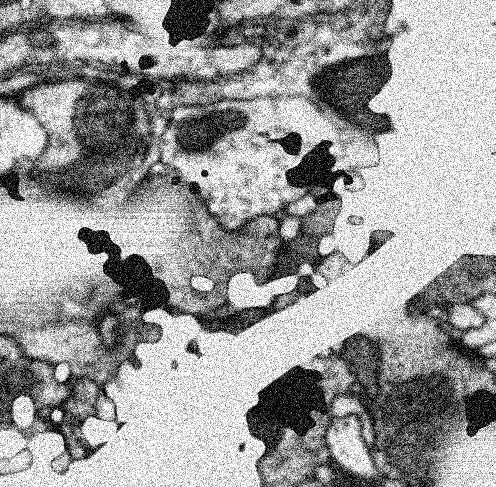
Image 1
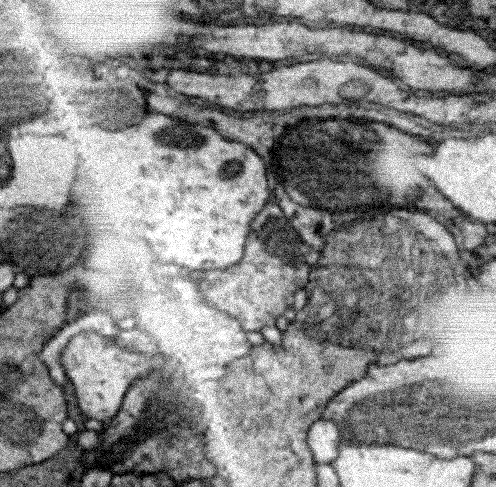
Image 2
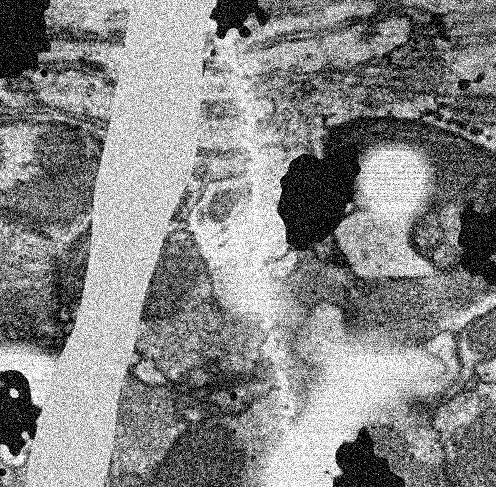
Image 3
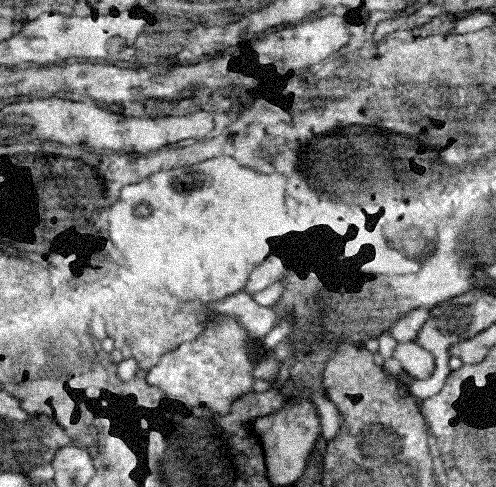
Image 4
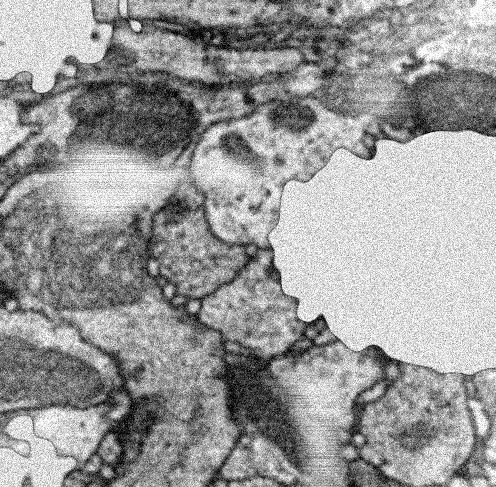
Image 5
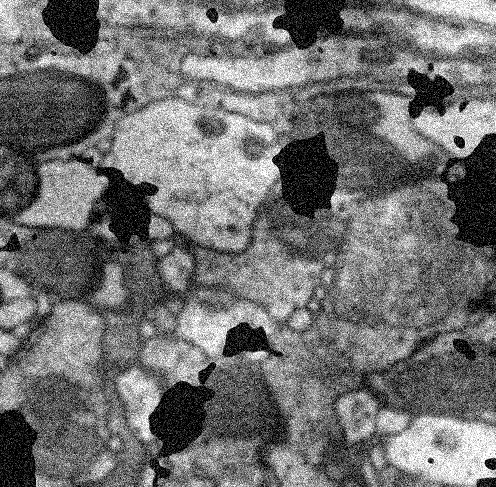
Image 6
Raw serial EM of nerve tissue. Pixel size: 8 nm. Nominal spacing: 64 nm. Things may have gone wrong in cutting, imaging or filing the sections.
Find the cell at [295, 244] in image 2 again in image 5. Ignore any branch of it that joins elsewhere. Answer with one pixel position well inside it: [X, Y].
[191, 257]

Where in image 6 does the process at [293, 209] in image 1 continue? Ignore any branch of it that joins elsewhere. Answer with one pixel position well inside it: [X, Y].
[155, 228]

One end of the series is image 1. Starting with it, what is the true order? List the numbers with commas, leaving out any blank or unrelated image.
1, 3, 6, 4, 2, 5

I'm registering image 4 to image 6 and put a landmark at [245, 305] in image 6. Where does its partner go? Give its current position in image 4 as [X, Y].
[181, 356]

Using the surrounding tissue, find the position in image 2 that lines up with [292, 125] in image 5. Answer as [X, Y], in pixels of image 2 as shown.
[171, 147]

